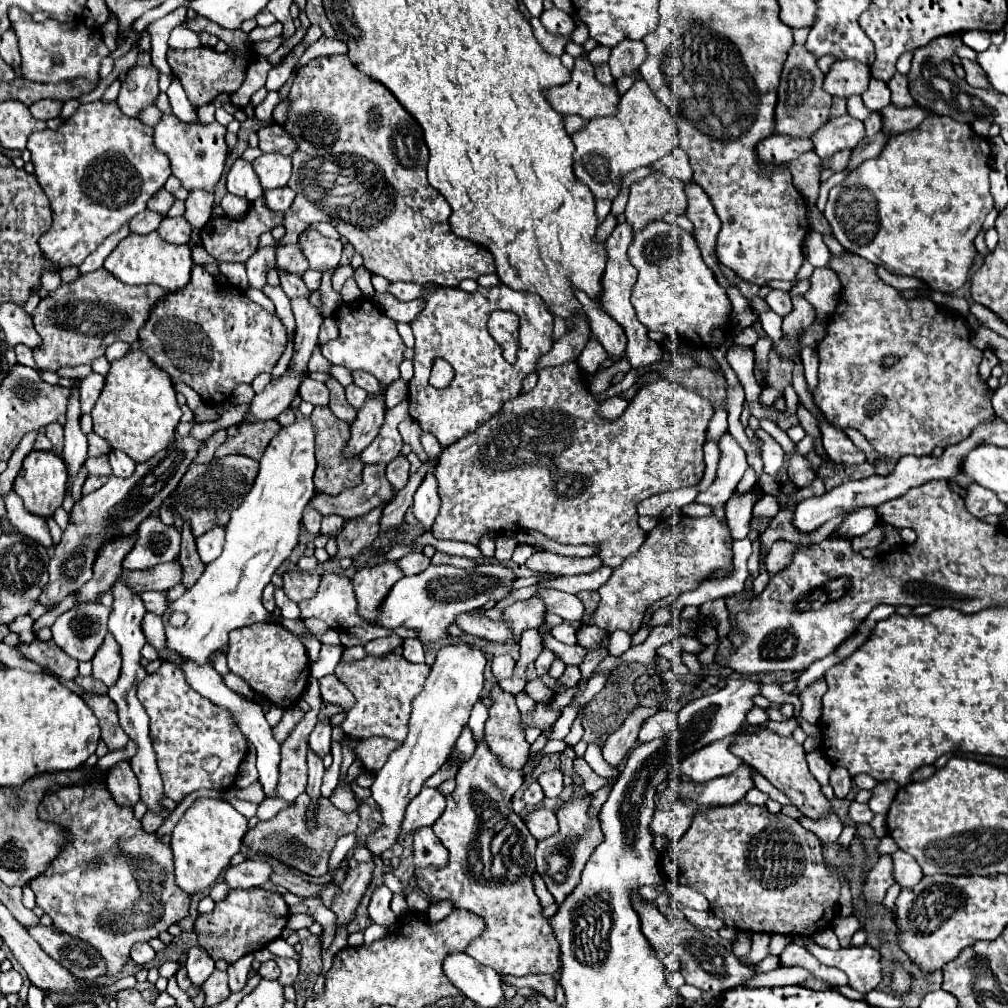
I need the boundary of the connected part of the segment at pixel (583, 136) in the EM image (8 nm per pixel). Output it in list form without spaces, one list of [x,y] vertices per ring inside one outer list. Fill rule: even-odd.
[[[638,79],[630,87],[630,91],[620,99],[618,111],[614,115],[590,119],[584,129],[572,133],[572,141],[576,145],[576,151],[574,151],[574,175],[576,175],[576,179],[580,183],[588,185],[596,199],[608,199],[608,201],[614,201],[614,197],[620,193],[622,179],[630,171],[634,171],[638,167],[644,167],[644,165],[652,165],[654,161],[662,159],[664,155],[672,153],[674,149],[681,149],[676,145],[674,125],[670,123],[670,111],[668,111],[668,107],[662,101],[656,99],[656,95],[648,87],[648,83],[642,81],[642,79]]]

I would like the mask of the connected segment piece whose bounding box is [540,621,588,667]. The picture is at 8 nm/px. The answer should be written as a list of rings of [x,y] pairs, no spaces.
[[[542,621],[542,625],[540,625],[542,637],[544,637],[544,647],[546,647],[548,651],[552,651],[558,659],[562,659],[566,665],[576,665],[576,667],[580,667],[580,663],[584,661],[584,653],[588,653],[588,651],[586,651],[584,647],[580,647],[580,645],[564,645],[564,643],[556,641],[556,639],[552,637],[552,631],[544,629],[544,625],[546,625],[546,621]]]

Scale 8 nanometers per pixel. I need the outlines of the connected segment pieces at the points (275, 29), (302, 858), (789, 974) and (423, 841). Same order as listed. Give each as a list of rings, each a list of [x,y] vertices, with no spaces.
[[[276,21],[270,27],[256,27],[254,31],[250,31],[248,39],[250,41],[268,41],[268,39],[274,39],[278,33],[282,33],[282,23],[280,21]]]
[[[302,793],[294,805],[278,811],[278,815],[274,819],[268,821],[258,821],[256,827],[248,829],[248,833],[242,839],[242,845],[248,847],[252,853],[264,853],[288,867],[294,867],[302,873],[308,873],[312,877],[320,877],[328,873],[328,861],[330,861],[330,853],[336,845],[336,841],[342,835],[354,833],[358,829],[358,809],[352,813],[344,813],[340,809],[336,809],[326,797],[318,797],[316,801],[316,821],[314,821],[314,831],[308,827],[308,819],[306,813],[312,805],[312,797],[308,793]]]
[[[778,967],[768,973],[758,973],[744,983],[744,987],[776,987],[776,985],[798,985],[808,979],[810,973],[802,967]]]
[[[420,827],[414,833],[414,867],[432,867],[442,869],[448,865],[448,851],[434,835],[432,827]]]

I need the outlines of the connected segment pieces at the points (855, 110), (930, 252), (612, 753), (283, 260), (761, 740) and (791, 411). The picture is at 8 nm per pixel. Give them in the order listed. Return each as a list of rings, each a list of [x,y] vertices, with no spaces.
[[[850,97],[850,99],[848,99],[848,115],[864,121],[866,115],[870,115],[870,109],[864,107],[864,103],[862,103],[860,97]]]
[[[930,115],[918,129],[892,137],[880,157],[868,159],[844,183],[834,185],[828,193],[824,215],[834,229],[834,237],[846,251],[882,265],[890,273],[916,277],[936,291],[954,293],[968,279],[976,257],[974,237],[994,207],[988,185],[988,155],[990,143],[978,137],[968,123]]]
[[[638,707],[634,709],[626,721],[622,723],[622,727],[618,731],[614,731],[604,747],[602,747],[602,755],[604,755],[604,761],[610,765],[610,767],[618,767],[620,761],[626,757],[626,753],[634,747],[636,739],[638,739],[638,731],[640,731],[640,725],[644,723],[644,719],[648,719],[650,715],[654,715],[658,711],[658,707]]]
[[[280,245],[276,249],[276,265],[280,271],[292,273],[292,275],[302,275],[308,267],[306,257],[302,251],[298,251],[298,245]]]
[[[760,729],[758,733],[738,737],[732,743],[732,751],[744,763],[748,763],[758,773],[762,773],[776,789],[780,789],[792,801],[792,805],[798,807],[798,811],[804,817],[810,817],[810,819],[816,821],[816,819],[820,819],[820,817],[824,817],[828,813],[834,813],[830,799],[822,793],[820,783],[808,771],[808,765],[806,765],[806,759],[804,759],[806,753],[804,753],[802,745],[798,745],[792,737],[780,737],[780,735],[772,733],[772,731]]]
[[[791,384],[785,388],[784,398],[787,404],[787,409],[784,411],[785,415],[786,416],[796,415],[799,398]]]

